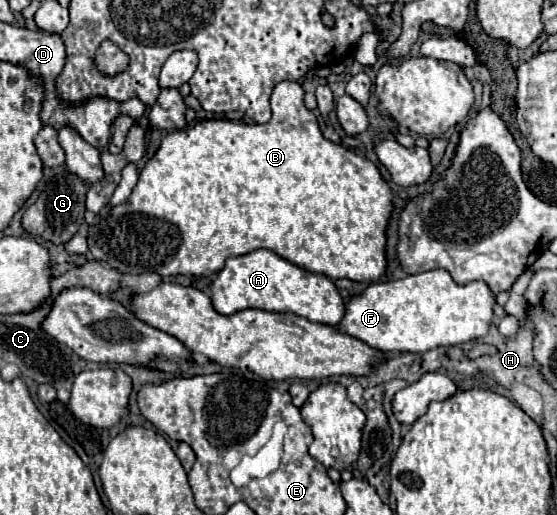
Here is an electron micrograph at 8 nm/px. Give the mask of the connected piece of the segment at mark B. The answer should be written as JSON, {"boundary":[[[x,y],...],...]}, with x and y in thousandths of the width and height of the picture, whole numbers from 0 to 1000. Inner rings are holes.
{"boundary":[[[501,159],[485,190],[488,225],[479,241],[422,241],[415,233],[361,233],[346,249],[336,252],[314,252],[303,256],[282,299],[260,318],[260,326],[250,338],[250,353],[239,365],[239,377],[232,388],[217,400],[206,400],[196,408],[174,439],[160,443],[160,485],[171,505],[192,509],[199,520],[210,520],[224,532],[260,532],[260,528],[282,528],[285,536],[375,536],[382,528],[393,528],[408,501],[447,493],[465,482],[479,482],[497,489],[504,501],[555,524],[591,536],[594,544],[605,540],[627,540],[637,548],[670,548],[680,544],[695,528],[695,501],[691,501],[691,478],[695,478],[695,435],[706,412],[706,373],[698,357],[688,350],[684,330],[659,311],[655,303],[645,303],[634,287],[623,287],[616,280],[601,280],[587,268],[580,268],[573,237],[558,214],[544,202],[544,171],[533,159]]]}

